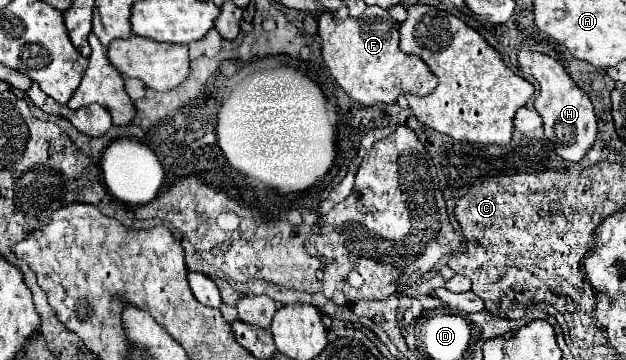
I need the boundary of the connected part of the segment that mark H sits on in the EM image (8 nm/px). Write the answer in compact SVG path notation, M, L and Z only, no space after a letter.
M520 50L518 62L540 84L540 94L534 100L534 106L544 120L546 138L554 144L556 150L562 150L562 152L566 150L570 162L580 162L584 158L584 154L590 150L590 146L594 144L596 132L598 132L594 106L592 106L588 94L582 88L578 88L576 82L564 70L564 66L548 54Z

